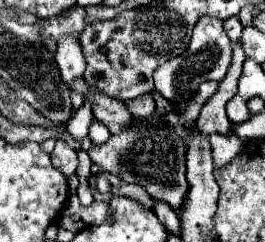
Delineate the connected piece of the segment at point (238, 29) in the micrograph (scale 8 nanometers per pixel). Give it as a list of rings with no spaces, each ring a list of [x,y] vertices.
[[[232,16],[232,18],[224,20],[224,30],[230,36],[230,40],[238,40],[240,34],[242,34],[242,24],[240,24],[240,20],[236,16]]]

